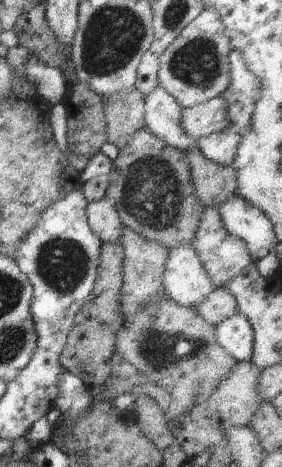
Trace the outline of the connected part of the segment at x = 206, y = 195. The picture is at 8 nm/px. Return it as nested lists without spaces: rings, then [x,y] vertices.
[[[197,148],[185,151],[194,195],[203,207],[218,208],[237,194],[235,173],[229,166],[208,161]]]

